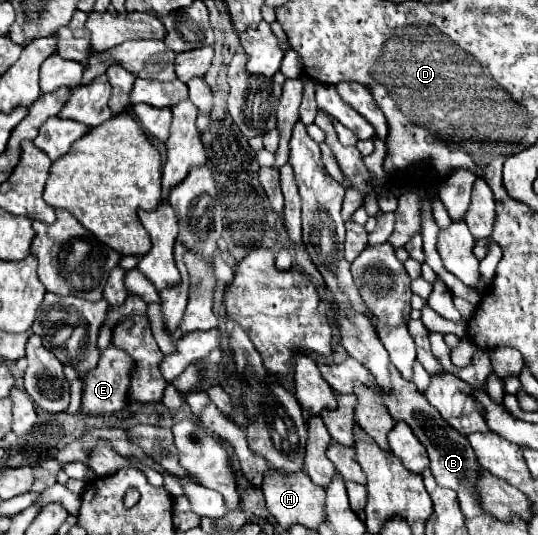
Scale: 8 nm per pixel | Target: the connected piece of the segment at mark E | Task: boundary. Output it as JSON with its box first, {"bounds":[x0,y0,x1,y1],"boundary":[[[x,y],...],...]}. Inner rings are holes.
{"bounds":[77,345,133,415],"boundary":[[[109,345],[97,367],[91,371],[77,371],[77,379],[83,383],[83,397],[81,397],[81,413],[85,415],[107,415],[107,413],[115,413],[121,411],[126,406],[127,389],[130,385],[129,371],[133,367],[133,361],[127,353],[123,353],[121,349]]]}

